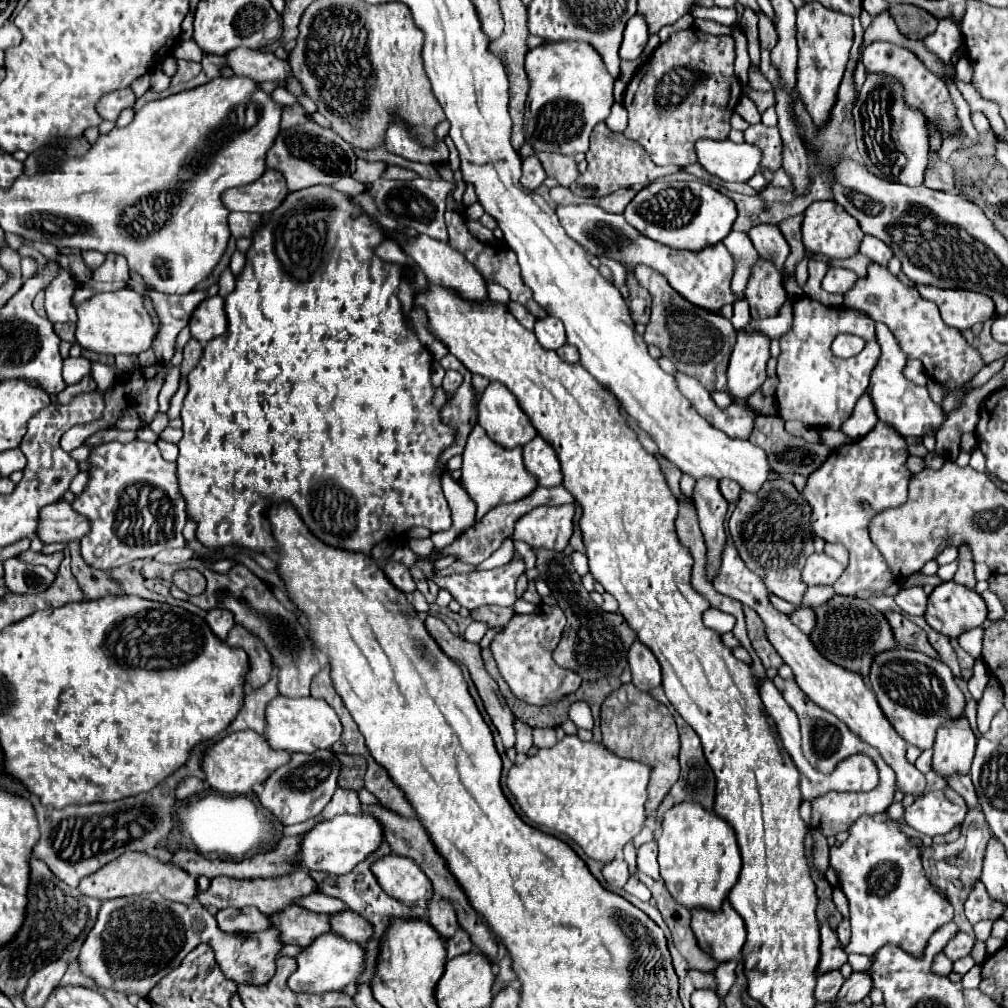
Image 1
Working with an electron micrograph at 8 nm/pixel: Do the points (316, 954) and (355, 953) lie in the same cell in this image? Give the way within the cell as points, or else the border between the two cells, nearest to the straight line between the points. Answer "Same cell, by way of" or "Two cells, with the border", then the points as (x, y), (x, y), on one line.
Same cell, by way of (327, 956)

